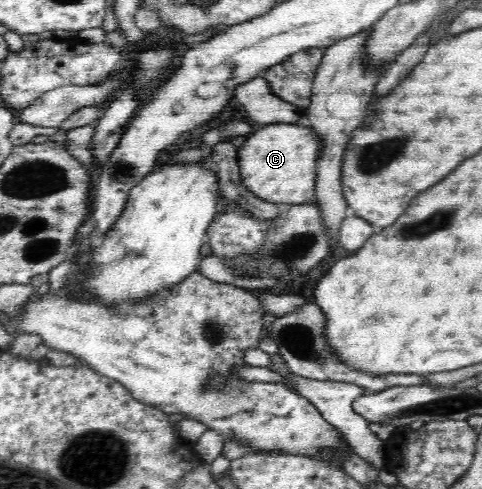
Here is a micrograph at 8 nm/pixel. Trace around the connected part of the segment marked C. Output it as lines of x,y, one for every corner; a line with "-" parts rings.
306,121
275,123
260,126
239,147
237,157
241,165
241,179
249,191
264,201
277,204
298,205
315,199
317,160
323,145
319,135

